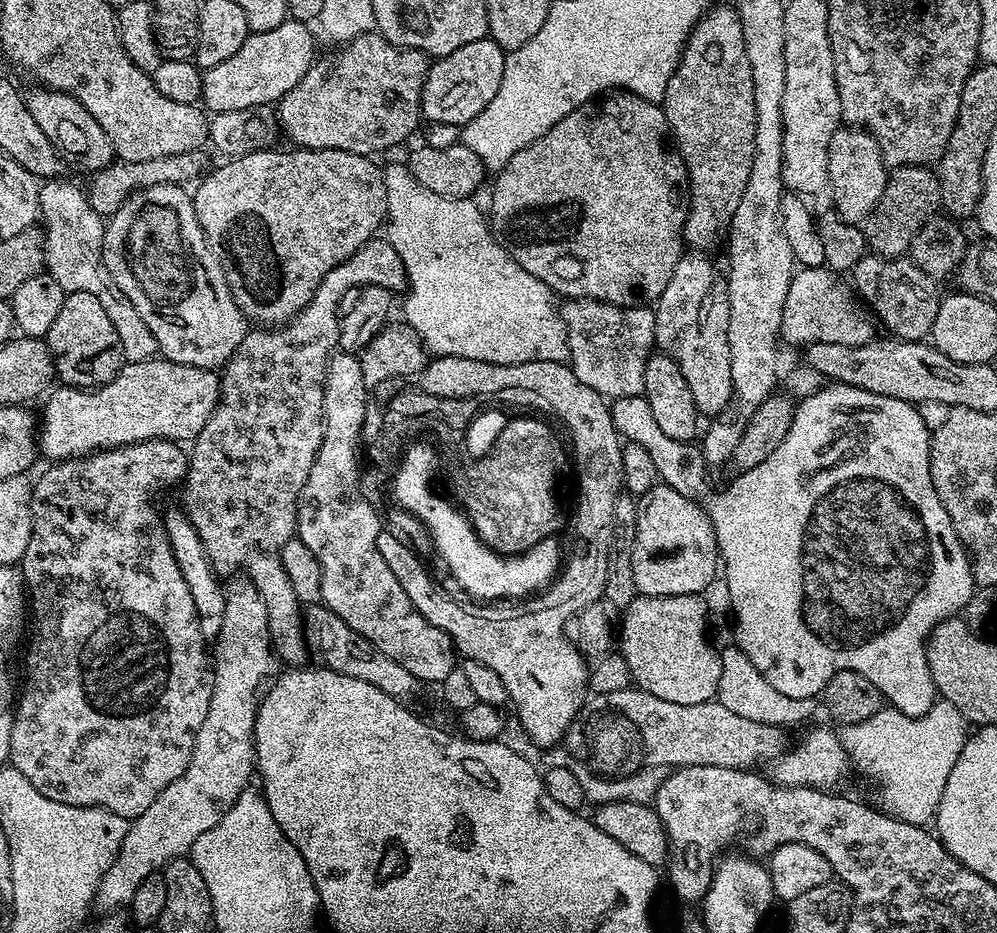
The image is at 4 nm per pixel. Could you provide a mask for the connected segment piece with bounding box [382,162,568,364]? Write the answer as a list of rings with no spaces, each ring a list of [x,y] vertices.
[[[391,162],[383,165],[384,181],[386,182],[386,202],[388,203],[388,214],[386,217],[386,238],[398,250],[398,258],[406,266],[406,291],[404,296],[404,316],[403,323],[411,326],[418,334],[418,338],[423,342],[425,349],[433,357],[453,356],[454,358],[474,358],[478,362],[494,362],[495,364],[517,364],[518,362],[534,362],[535,360],[549,360],[558,362],[559,360],[568,360],[568,335],[564,319],[560,317],[560,308],[554,299],[554,293],[551,288],[534,274],[526,274],[518,262],[506,251],[504,245],[492,235],[492,229],[489,221],[480,213],[480,208],[475,203],[475,199],[455,200],[446,198],[442,194],[434,194],[430,190],[417,186],[416,179],[412,177],[409,165],[407,163],[393,164]]]

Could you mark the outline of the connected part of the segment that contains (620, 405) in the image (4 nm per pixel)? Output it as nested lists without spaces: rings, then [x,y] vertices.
[[[643,395],[634,397],[620,397],[615,399],[610,406],[612,426],[618,436],[629,443],[646,446],[650,458],[654,461],[657,479],[684,498],[694,502],[702,502],[709,494],[708,465],[705,462],[703,449],[695,443],[669,438],[651,413],[650,404]]]

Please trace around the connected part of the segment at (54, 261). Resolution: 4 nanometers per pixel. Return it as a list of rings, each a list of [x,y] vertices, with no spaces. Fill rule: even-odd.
[[[52,178],[40,185],[39,219],[42,224],[44,220],[45,224],[43,233],[47,275],[54,277],[65,293],[89,292],[98,298],[98,302],[102,302],[110,322],[114,322],[114,330],[118,330],[118,342],[122,342],[127,363],[151,360],[158,352],[154,334],[150,334],[150,326],[142,322],[130,298],[118,290],[102,259],[105,221],[88,204],[85,189],[64,179]]]

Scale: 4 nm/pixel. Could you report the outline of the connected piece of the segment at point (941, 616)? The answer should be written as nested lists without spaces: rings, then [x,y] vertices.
[[[829,383],[820,391],[801,399],[795,405],[793,421],[781,444],[764,462],[746,470],[738,477],[740,483],[740,532],[732,515],[736,506],[724,496],[716,496],[706,511],[716,535],[719,559],[722,561],[722,580],[728,583],[728,600],[736,615],[734,644],[757,667],[761,677],[781,694],[791,698],[819,697],[830,678],[839,671],[852,670],[868,678],[881,692],[883,699],[902,714],[915,720],[927,716],[938,699],[930,666],[926,663],[926,641],[933,630],[950,616],[963,613],[966,602],[977,587],[972,577],[969,553],[950,522],[950,514],[934,490],[930,478],[930,446],[932,437],[924,425],[917,405],[898,398],[870,393],[858,386]]]

